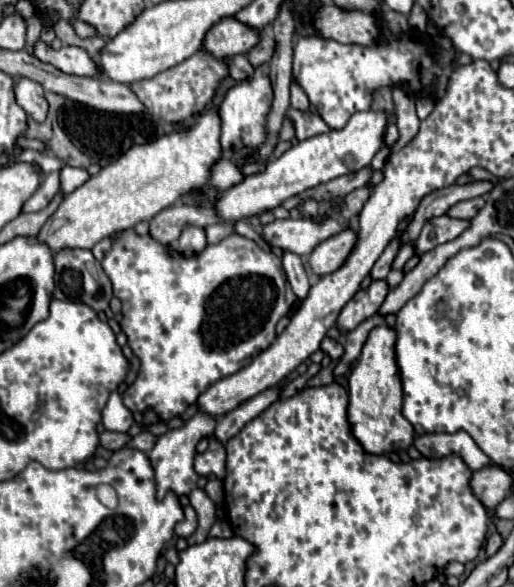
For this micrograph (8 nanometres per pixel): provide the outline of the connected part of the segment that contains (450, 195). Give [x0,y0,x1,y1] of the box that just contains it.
[403,180,495,242]

